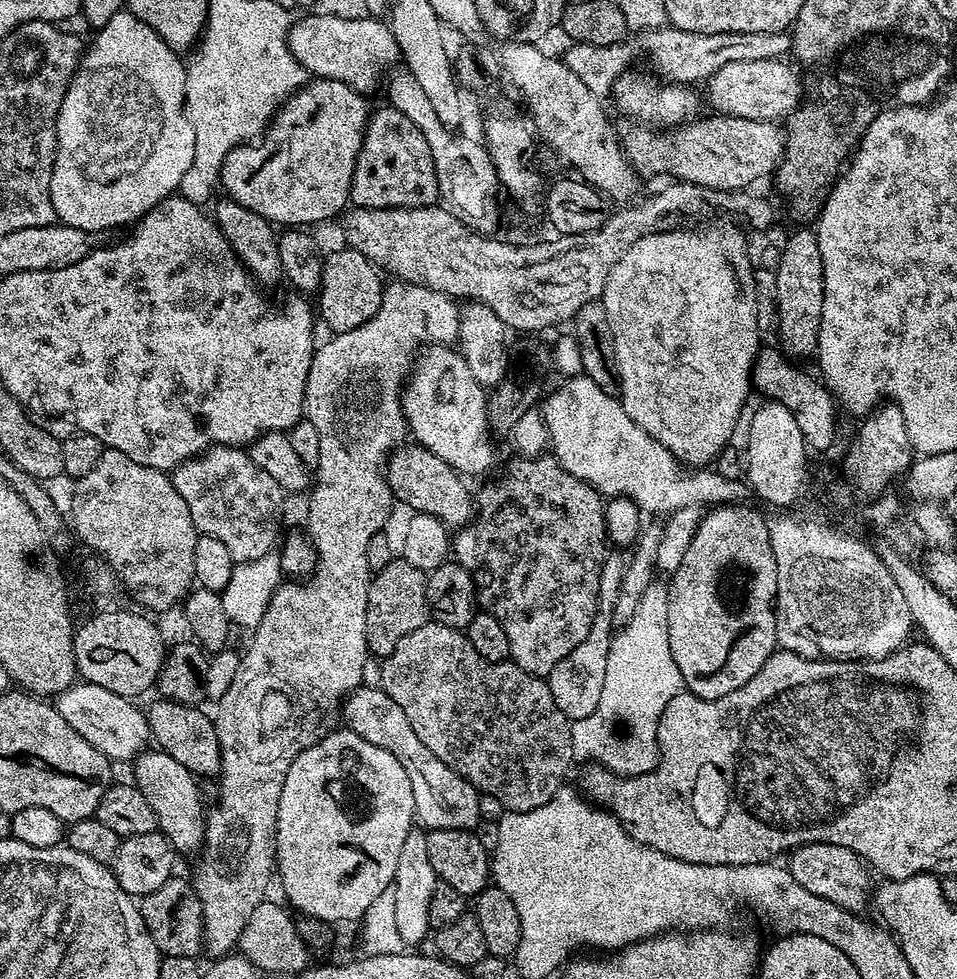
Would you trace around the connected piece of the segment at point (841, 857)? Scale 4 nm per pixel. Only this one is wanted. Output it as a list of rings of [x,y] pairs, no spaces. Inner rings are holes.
[[[824,842],[803,844],[793,849],[788,859],[790,859],[788,869],[795,881],[805,886],[812,894],[818,894],[819,897],[826,898],[827,901],[857,914],[863,913],[868,902],[870,904],[871,871],[867,863],[849,847]]]

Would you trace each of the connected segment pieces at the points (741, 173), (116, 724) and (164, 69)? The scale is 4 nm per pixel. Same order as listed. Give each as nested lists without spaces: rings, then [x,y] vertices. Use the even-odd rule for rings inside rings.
[[[711,114],[705,120],[700,120],[701,118],[692,118],[687,122],[681,122],[675,125],[674,130],[668,130],[665,136],[659,136],[659,131],[653,130],[651,127],[645,126],[643,123],[636,122],[631,126],[633,128],[628,128],[625,132],[622,132],[622,147],[624,150],[624,155],[627,156],[628,160],[632,164],[633,168],[636,169],[637,173],[641,177],[644,176],[668,176],[664,178],[675,178],[677,181],[683,182],[685,184],[697,184],[699,188],[705,190],[711,190],[713,188],[713,193],[716,194],[727,194],[737,190],[748,190],[753,186],[751,184],[756,184],[759,180],[764,180],[773,175],[776,169],[780,166],[780,160],[784,157],[784,141],[786,139],[785,133],[780,132],[776,129],[777,125],[770,120],[751,120],[750,118],[738,118],[737,116],[721,116],[719,114]]]
[[[81,680],[60,692],[54,702],[62,718],[66,718],[82,738],[86,738],[99,752],[114,762],[128,759],[131,761],[149,745],[151,732],[147,715],[134,704],[137,703],[129,697],[114,694],[105,687]]]
[[[122,10],[118,14],[114,14],[114,18],[110,18],[110,22],[106,22],[106,26],[102,26],[92,40],[92,45],[87,45],[86,51],[81,55],[80,64],[76,67],[74,78],[70,82],[70,86],[66,90],[66,98],[62,98],[62,106],[60,113],[56,119],[56,157],[52,163],[52,173],[50,174],[50,202],[56,211],[56,220],[66,226],[74,226],[83,232],[103,233],[103,228],[120,228],[123,224],[131,225],[133,222],[140,220],[150,211],[151,208],[157,208],[167,196],[173,195],[179,189],[182,178],[186,175],[186,170],[190,170],[190,166],[194,162],[194,126],[190,126],[190,118],[184,113],[184,95],[186,94],[186,64],[182,59],[181,53],[175,52],[169,44],[167,44],[161,36],[159,36],[153,28],[146,26],[146,22],[142,22],[142,18],[138,18],[133,12]]]

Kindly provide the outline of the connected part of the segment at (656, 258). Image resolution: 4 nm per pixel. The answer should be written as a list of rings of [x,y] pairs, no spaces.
[[[677,226],[677,227],[675,227],[675,228],[673,228],[673,229],[671,229],[671,230],[663,230],[663,231],[660,231],[660,232],[651,232],[651,234],[650,234],[650,235],[648,235],[648,236],[643,236],[643,237],[642,237],[642,238],[638,238],[638,239],[637,239],[637,240],[635,240],[635,241],[634,241],[634,242],[633,242],[633,244],[632,244],[632,245],[631,245],[631,246],[630,246],[630,248],[629,248],[629,249],[628,249],[628,250],[626,250],[626,252],[625,252],[625,253],[624,253],[624,254],[622,254],[622,258],[618,258],[618,262],[614,262],[614,270],[610,270],[610,278],[606,278],[606,286],[605,286],[605,287],[604,287],[604,295],[603,295],[603,297],[602,297],[602,299],[603,299],[603,301],[604,301],[604,305],[605,305],[605,306],[606,306],[606,318],[610,318],[610,330],[614,330],[614,354],[615,354],[615,355],[616,355],[616,365],[617,365],[617,366],[618,366],[618,374],[619,374],[619,375],[620,375],[620,390],[619,390],[619,396],[618,396],[618,399],[619,399],[619,402],[620,402],[620,404],[621,404],[621,406],[623,406],[623,407],[624,407],[624,408],[625,408],[625,410],[626,410],[626,412],[627,412],[627,414],[628,414],[628,415],[629,415],[629,416],[630,416],[630,418],[632,418],[632,419],[633,419],[633,420],[634,420],[634,422],[636,422],[636,423],[637,423],[637,424],[638,424],[638,426],[640,426],[640,427],[641,427],[641,428],[642,428],[642,430],[644,430],[644,431],[645,431],[645,432],[646,432],[646,434],[648,434],[648,435],[649,435],[649,436],[650,436],[650,438],[654,438],[654,439],[656,439],[656,440],[657,440],[657,441],[658,441],[658,443],[661,443],[661,444],[662,444],[662,446],[664,446],[664,447],[665,447],[665,448],[666,448],[666,450],[668,450],[668,451],[670,451],[670,452],[672,452],[672,453],[673,453],[673,455],[674,455],[674,456],[675,456],[675,457],[676,457],[676,458],[677,458],[677,459],[678,459],[678,460],[679,460],[679,463],[680,463],[680,464],[682,464],[682,465],[684,465],[684,466],[689,466],[689,464],[692,464],[692,465],[691,465],[691,466],[708,466],[708,465],[711,465],[711,464],[712,464],[712,463],[713,463],[713,461],[715,461],[715,459],[716,459],[716,457],[717,457],[717,456],[718,456],[718,455],[719,455],[719,453],[720,453],[720,452],[721,452],[721,451],[722,451],[722,449],[723,449],[723,448],[724,448],[724,447],[726,447],[726,446],[727,446],[727,445],[728,445],[728,444],[729,444],[729,443],[730,443],[730,441],[731,441],[731,440],[732,440],[732,439],[733,439],[733,437],[732,437],[732,431],[734,431],[734,430],[735,430],[735,428],[736,428],[736,423],[738,423],[738,422],[739,422],[739,420],[740,420],[740,411],[742,411],[742,410],[743,410],[743,408],[744,408],[744,403],[746,403],[746,402],[747,402],[747,400],[748,400],[748,388],[749,388],[749,392],[750,392],[750,385],[751,385],[751,384],[752,384],[752,364],[753,364],[753,363],[754,363],[754,362],[755,362],[755,360],[756,360],[756,353],[757,353],[757,352],[759,352],[759,351],[760,351],[760,349],[761,349],[761,347],[762,347],[762,341],[760,341],[760,308],[759,308],[759,306],[758,306],[758,305],[756,305],[756,276],[755,276],[755,274],[754,274],[754,273],[752,273],[752,260],[751,260],[751,258],[750,258],[750,257],[748,257],[748,240],[747,240],[747,238],[746,238],[746,237],[744,237],[744,236],[743,236],[743,234],[742,234],[742,233],[740,233],[740,232],[739,232],[739,230],[738,230],[738,229],[736,229],[736,228],[708,228],[708,229],[706,229],[706,230],[705,230],[705,232],[695,232],[695,230],[694,230],[694,229],[692,229],[692,228],[684,228],[684,227],[688,227],[688,226]]]

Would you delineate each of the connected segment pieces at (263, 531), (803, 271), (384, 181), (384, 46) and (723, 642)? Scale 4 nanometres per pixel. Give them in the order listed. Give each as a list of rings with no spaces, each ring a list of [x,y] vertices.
[[[218,444],[207,448],[199,456],[194,456],[173,468],[170,479],[174,490],[182,494],[182,502],[190,506],[190,518],[194,518],[197,533],[218,538],[218,542],[223,542],[226,550],[230,550],[230,558],[236,564],[262,558],[262,554],[277,547],[282,536],[280,519],[284,516],[286,493],[278,486],[278,482],[274,482],[274,478],[270,478],[270,474],[266,474],[266,470],[262,470],[252,461],[251,455],[243,447]]]
[[[808,226],[797,227],[795,231],[796,233],[788,241],[783,241],[780,250],[780,264],[774,270],[774,276],[776,276],[776,312],[780,315],[780,341],[778,341],[778,344],[784,355],[789,358],[796,358],[795,356],[811,357],[815,353],[816,343],[818,342],[818,326],[822,322],[822,298],[824,297],[824,267],[822,266],[822,254],[818,251],[818,238],[816,237],[816,233]]]
[[[383,106],[371,113],[368,124],[364,127],[364,144],[354,166],[352,175],[351,203],[357,208],[424,208],[428,204],[436,204],[440,191],[438,178],[434,170],[434,158],[430,158],[430,146],[426,146],[426,138],[406,114],[402,114],[391,106]]]
[[[304,14],[295,21],[288,32],[288,45],[294,54],[294,58],[304,67],[305,73],[322,80],[341,80],[352,87],[355,92],[368,94],[385,75],[384,68],[391,69],[392,63],[401,59],[398,42],[391,32],[389,25],[383,19],[372,16],[354,18],[340,18],[329,14]]]
[[[731,503],[721,504],[713,507],[711,510],[705,511],[702,522],[698,526],[698,534],[694,534],[694,538],[690,542],[690,546],[686,546],[686,554],[682,554],[682,562],[678,566],[678,570],[670,573],[670,579],[667,581],[668,589],[668,637],[670,638],[670,654],[674,654],[674,662],[680,671],[680,679],[683,687],[694,693],[698,698],[706,698],[713,700],[714,698],[722,698],[726,694],[730,694],[730,690],[738,690],[742,686],[746,686],[746,682],[750,682],[750,678],[754,678],[754,674],[758,674],[758,670],[762,670],[762,666],[773,652],[777,651],[776,642],[776,591],[778,590],[778,562],[774,556],[774,546],[770,536],[770,524],[758,509],[752,508],[751,503]]]

